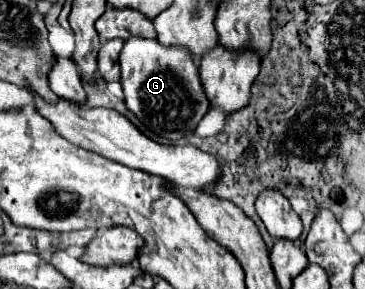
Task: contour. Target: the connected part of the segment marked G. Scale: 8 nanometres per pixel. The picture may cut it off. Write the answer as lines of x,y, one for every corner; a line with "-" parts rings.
134,35
124,43
120,53
122,89
126,107
156,135
166,139
180,139
196,129
200,119
208,113
208,97
200,83
198,65
186,47
162,45
158,39
144,39

